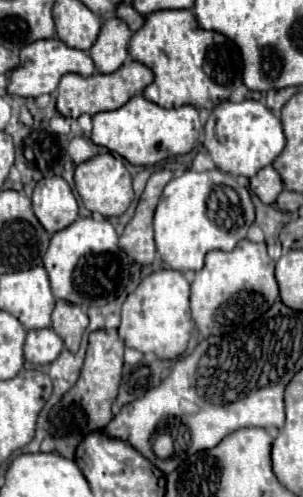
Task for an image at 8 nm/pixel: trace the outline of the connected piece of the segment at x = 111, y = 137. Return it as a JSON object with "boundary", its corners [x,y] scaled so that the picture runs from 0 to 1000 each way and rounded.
{"boundary":[[[469,189],[429,197],[403,217],[363,221],[363,225],[323,225],[310,237],[310,262],[304,262],[304,286],[323,294],[356,298],[363,306],[396,310],[429,330],[482,334],[515,330],[568,310],[614,310],[640,298],[653,266],[653,221],[640,213],[601,213],[601,217],[528,217],[521,209],[482,201]]]}

